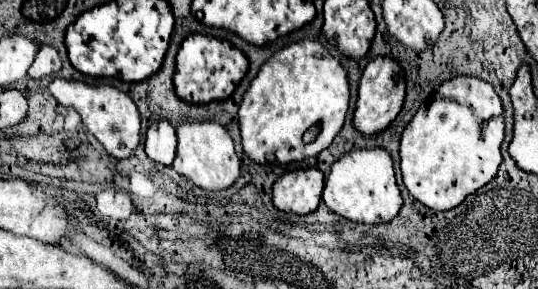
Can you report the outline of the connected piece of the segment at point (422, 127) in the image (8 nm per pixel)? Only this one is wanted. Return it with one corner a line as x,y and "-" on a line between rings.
458,75
450,81
444,81
436,93
440,97
434,97
432,103
426,103
418,109
418,113
406,125
400,141
400,169
404,185
414,199
434,211
460,205
466,195
494,179
502,163
500,147
504,141
504,107
492,83
472,75

